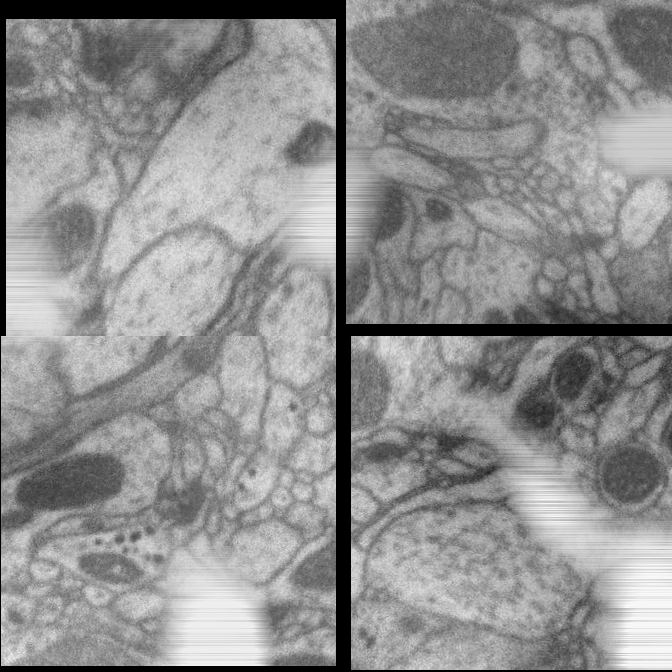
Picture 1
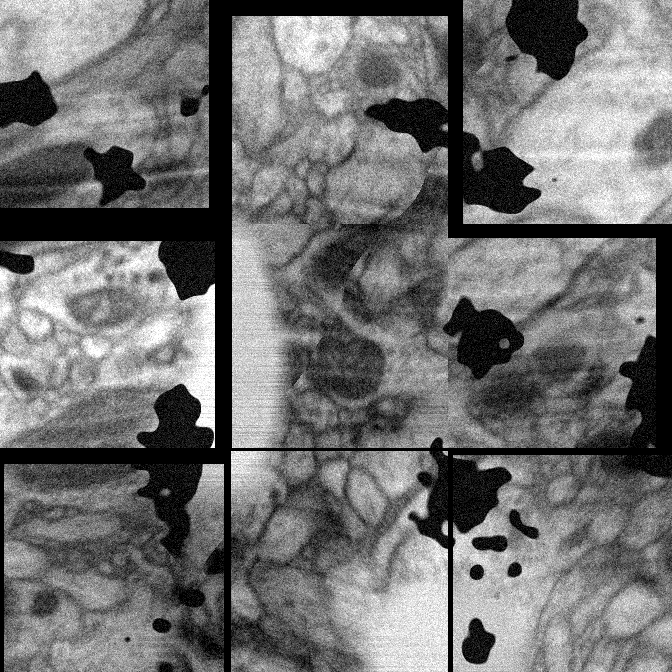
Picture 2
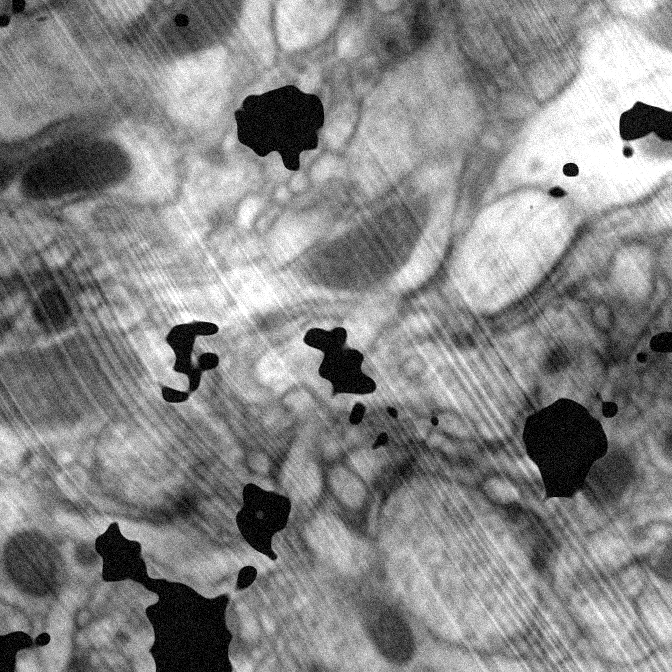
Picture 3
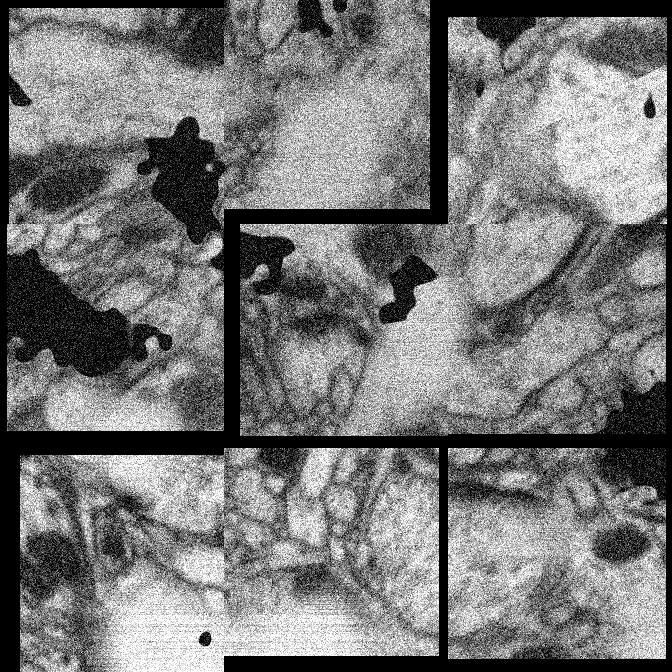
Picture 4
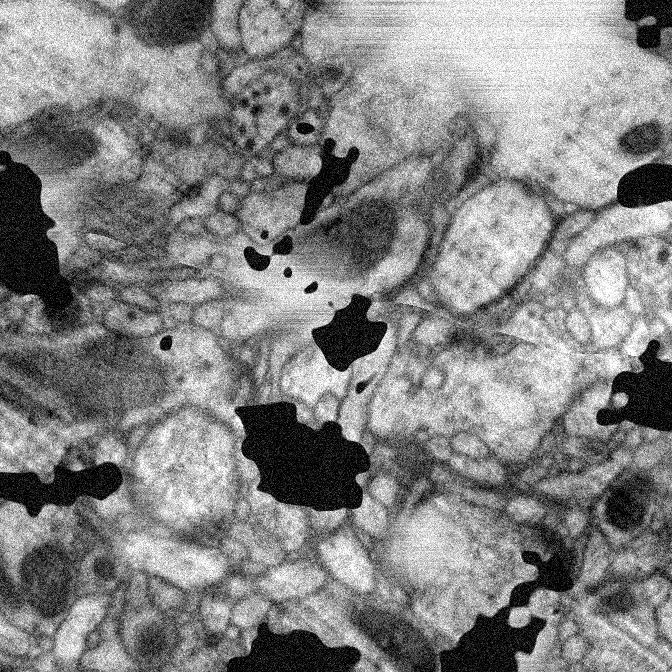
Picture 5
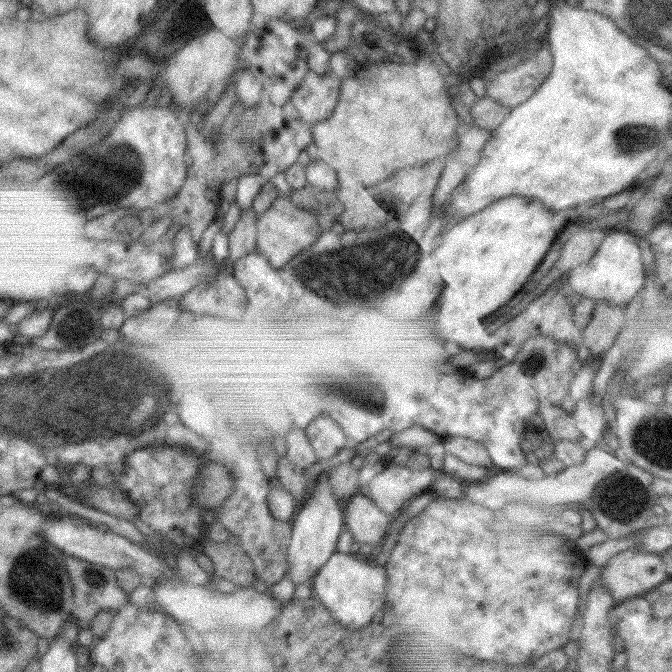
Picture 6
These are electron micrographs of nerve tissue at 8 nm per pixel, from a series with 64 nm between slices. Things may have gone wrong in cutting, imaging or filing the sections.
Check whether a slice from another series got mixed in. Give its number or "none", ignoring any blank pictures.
none

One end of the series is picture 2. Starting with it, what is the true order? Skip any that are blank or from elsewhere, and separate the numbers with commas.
2, 1, 6, 3, 5, 4

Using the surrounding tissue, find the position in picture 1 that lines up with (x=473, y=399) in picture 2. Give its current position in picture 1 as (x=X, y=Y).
(x=509, y=411)

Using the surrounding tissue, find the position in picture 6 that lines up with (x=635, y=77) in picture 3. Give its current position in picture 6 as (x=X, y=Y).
(x=604, y=73)

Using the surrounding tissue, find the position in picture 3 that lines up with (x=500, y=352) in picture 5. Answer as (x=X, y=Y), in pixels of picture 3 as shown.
(x=481, y=338)

